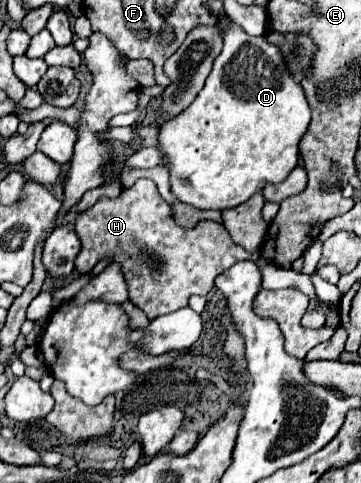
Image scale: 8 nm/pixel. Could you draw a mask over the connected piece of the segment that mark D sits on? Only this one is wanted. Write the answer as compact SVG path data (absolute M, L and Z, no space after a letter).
M227 22L227 30L223 32L223 50L215 58L213 70L211 70L211 74L209 74L203 90L197 94L197 98L191 102L191 106L187 106L181 114L177 114L175 118L171 118L169 122L165 122L161 126L161 132L159 132L159 148L149 148L149 150L143 148L143 150L131 154L125 162L127 162L129 168L131 166L137 166L137 168L155 168L157 164L165 164L163 158L161 158L161 154L167 154L169 172L171 172L171 190L173 190L173 194L181 202L187 202L187 204L191 204L191 206L195 206L199 210L225 210L225 208L233 208L233 206L239 206L239 204L247 202L255 192L261 192L265 184L269 184L269 182L277 182L279 184L279 182L283 182L291 174L291 170L299 162L299 142L305 136L305 132L309 128L309 122L311 122L311 110L309 110L309 104L305 100L303 88L293 78L293 74L291 74L291 70L289 70L289 66L287 66L287 62L285 62L285 58L283 58L283 54L279 50L279 46L273 46L271 42L267 42L265 36L259 36L259 38L249 36L237 24Z

